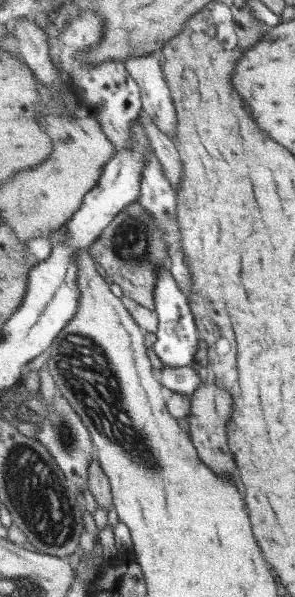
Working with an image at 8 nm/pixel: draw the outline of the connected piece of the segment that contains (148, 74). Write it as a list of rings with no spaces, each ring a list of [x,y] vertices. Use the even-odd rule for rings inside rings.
[[[150,54],[127,59],[125,63],[129,73],[139,84],[143,112],[151,115],[155,125],[175,142],[177,112],[159,59]]]

